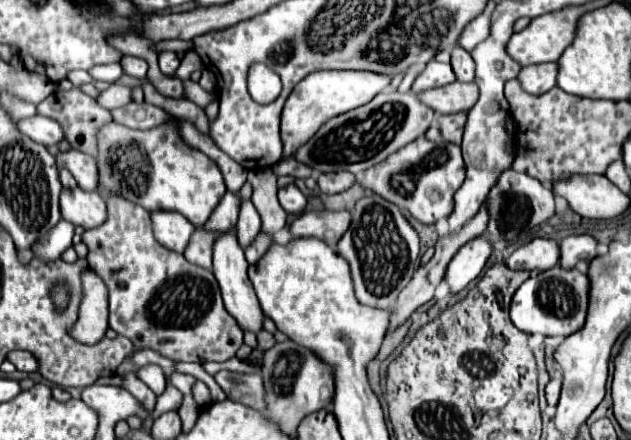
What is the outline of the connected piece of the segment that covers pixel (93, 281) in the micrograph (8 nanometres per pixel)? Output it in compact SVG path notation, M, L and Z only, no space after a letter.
M92 271L82 273L82 301L78 309L78 321L72 327L72 335L80 343L98 343L108 329L108 303L106 285Z

